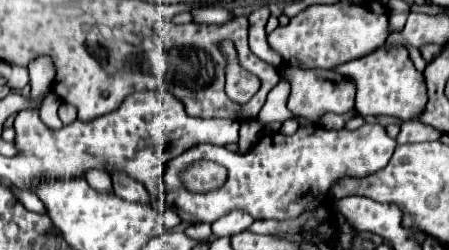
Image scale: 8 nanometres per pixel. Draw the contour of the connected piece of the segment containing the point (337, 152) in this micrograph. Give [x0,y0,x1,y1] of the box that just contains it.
[163,124,397,224]

